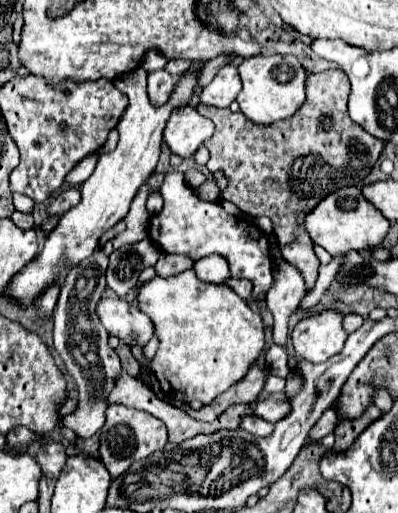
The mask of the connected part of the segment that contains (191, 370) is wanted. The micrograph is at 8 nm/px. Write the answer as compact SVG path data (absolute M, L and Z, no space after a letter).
M194 270L176 276L154 276L136 292L136 304L154 322L158 350L152 360L144 356L144 346L132 346L134 358L150 366L164 396L210 404L234 382L244 378L264 348L264 322L260 312L242 300L226 284L202 282Z

